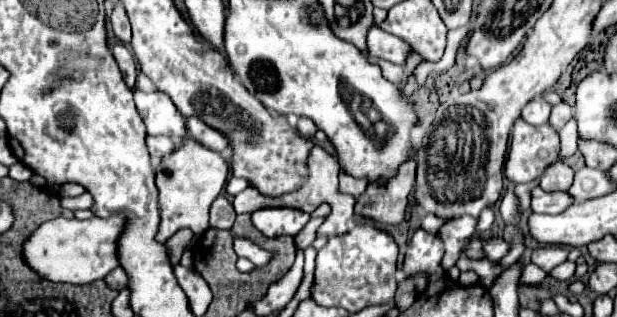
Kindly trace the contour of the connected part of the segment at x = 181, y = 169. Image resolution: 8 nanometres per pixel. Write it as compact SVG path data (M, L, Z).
M188 138L170 156L164 156L156 166L158 190L160 190L160 228L156 234L158 242L166 242L180 228L190 228L194 234L208 230L208 210L216 196L226 186L230 164L214 150Z

